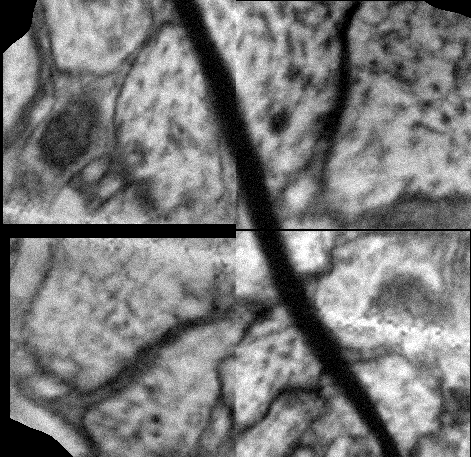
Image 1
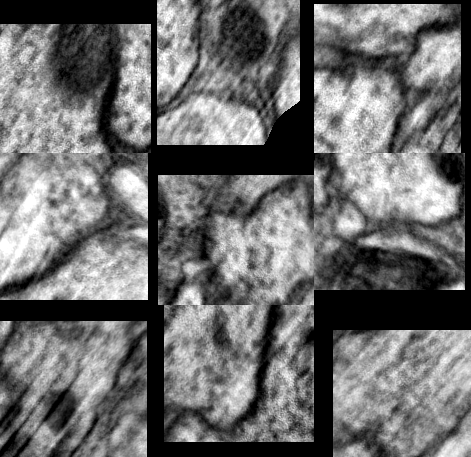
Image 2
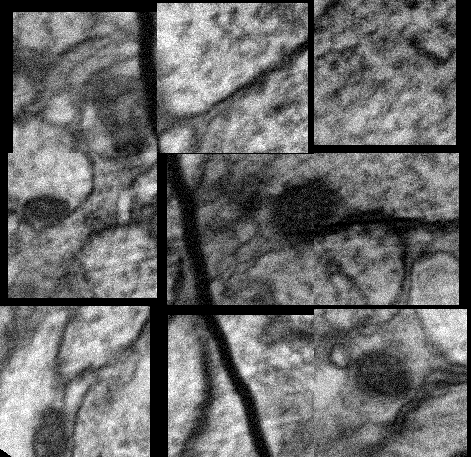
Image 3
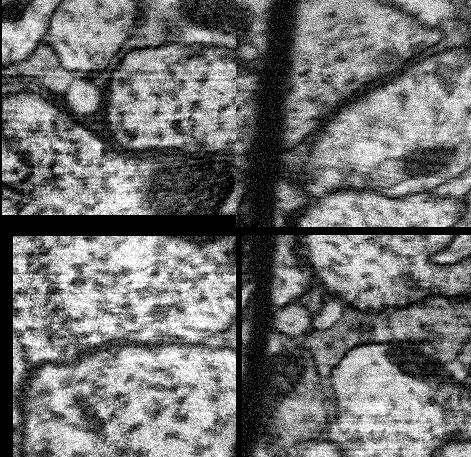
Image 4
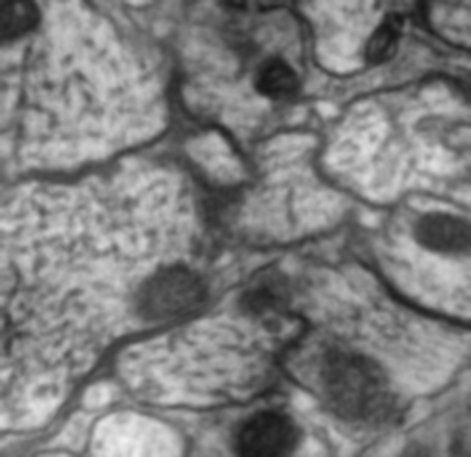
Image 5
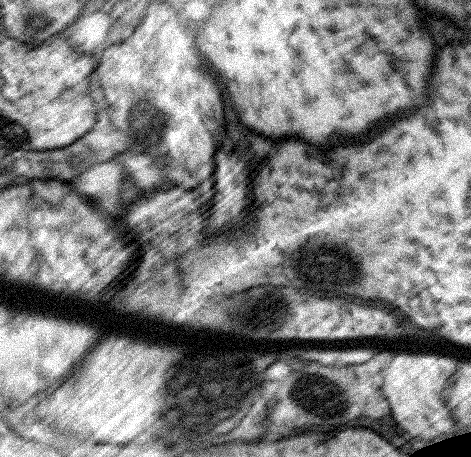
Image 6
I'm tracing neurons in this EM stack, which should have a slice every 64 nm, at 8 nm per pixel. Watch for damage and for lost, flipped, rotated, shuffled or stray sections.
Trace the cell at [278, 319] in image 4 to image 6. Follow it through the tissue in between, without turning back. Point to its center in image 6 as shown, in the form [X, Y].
[144, 173]

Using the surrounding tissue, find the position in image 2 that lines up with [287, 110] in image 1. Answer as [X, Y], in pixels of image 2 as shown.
[304, 344]

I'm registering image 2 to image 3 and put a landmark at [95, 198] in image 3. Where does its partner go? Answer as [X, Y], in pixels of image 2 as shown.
[171, 242]

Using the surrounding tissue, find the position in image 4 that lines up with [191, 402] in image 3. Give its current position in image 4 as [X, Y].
[357, 114]

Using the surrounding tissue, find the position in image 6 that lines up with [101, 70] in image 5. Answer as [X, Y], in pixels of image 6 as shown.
[271, 27]

